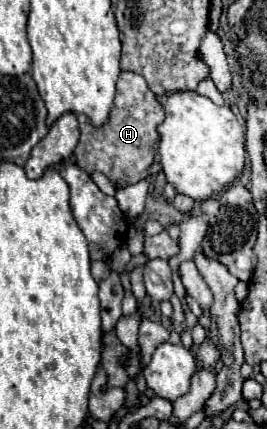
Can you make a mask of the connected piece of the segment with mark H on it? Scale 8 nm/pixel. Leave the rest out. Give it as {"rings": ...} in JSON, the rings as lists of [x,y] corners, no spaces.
{"rings":[[[122,72],[118,78],[116,100],[108,124],[104,124],[102,128],[94,128],[84,114],[78,116],[80,142],[74,148],[76,164],[88,174],[102,172],[112,180],[116,188],[136,184],[148,178],[148,166],[154,160],[154,144],[160,138],[156,128],[162,122],[164,122],[164,108],[160,106],[156,96],[148,90],[144,78],[132,72]]]}

